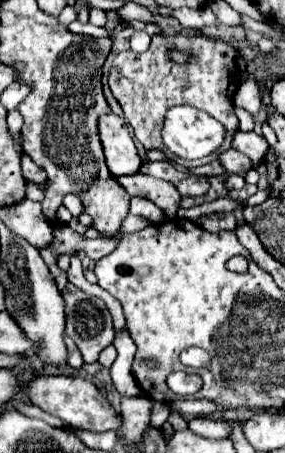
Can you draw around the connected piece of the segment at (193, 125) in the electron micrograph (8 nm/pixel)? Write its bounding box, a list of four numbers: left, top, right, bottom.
[162,105,225,157]

